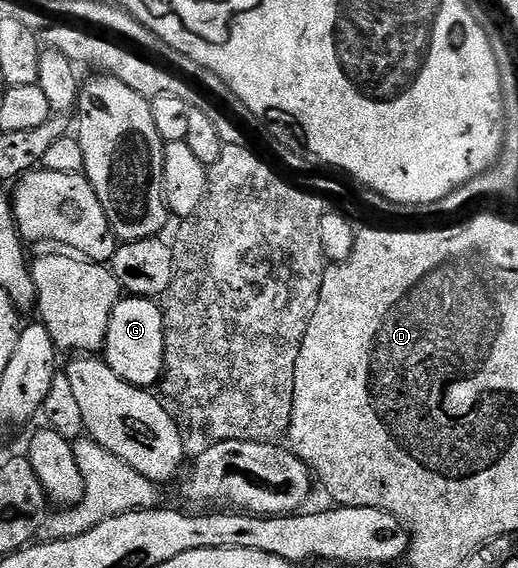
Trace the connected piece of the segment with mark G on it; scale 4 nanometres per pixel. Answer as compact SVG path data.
M122 296L117 302L115 311L111 311L111 323L107 323L107 335L105 336L105 348L103 359L127 383L131 383L140 389L152 390L153 384L162 380L165 371L165 311L154 298Z

